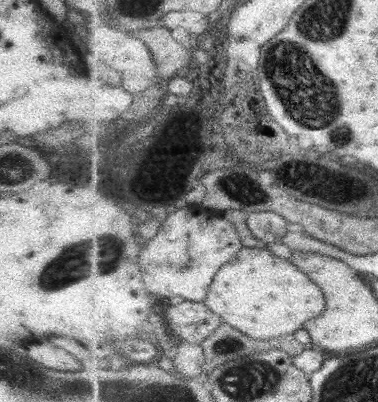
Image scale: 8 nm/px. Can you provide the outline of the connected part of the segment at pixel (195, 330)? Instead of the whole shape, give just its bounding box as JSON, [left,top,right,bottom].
[164,301,224,342]

